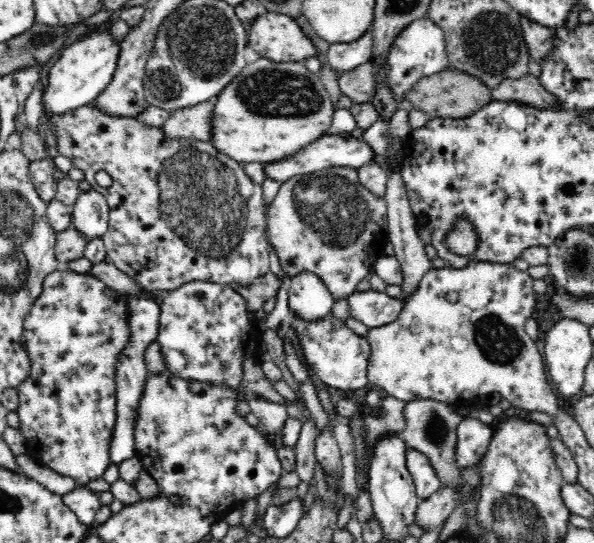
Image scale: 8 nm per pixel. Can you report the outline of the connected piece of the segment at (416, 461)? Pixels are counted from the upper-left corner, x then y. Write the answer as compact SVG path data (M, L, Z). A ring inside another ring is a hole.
M406 446L406 467L412 475L415 491L419 499L427 499L432 496L441 482L435 468L429 463L428 457L416 449Z

